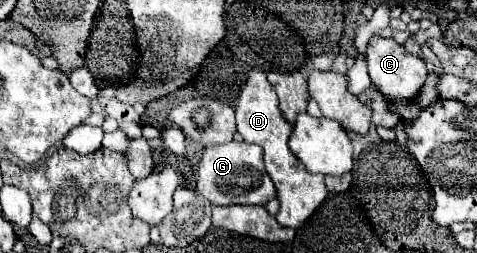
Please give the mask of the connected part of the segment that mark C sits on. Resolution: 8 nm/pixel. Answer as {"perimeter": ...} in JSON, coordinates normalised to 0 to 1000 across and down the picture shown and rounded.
{"perimeter":[[[782,142],[769,174],[769,245],[774,245],[774,300],[778,300],[778,340],[790,348],[816,403],[816,435],[832,451],[845,482],[866,482],[883,427],[874,411],[874,379],[883,364],[883,340],[891,332],[895,308],[895,269],[891,245],[866,213],[857,213],[836,166],[824,150],[795,150]]]}

